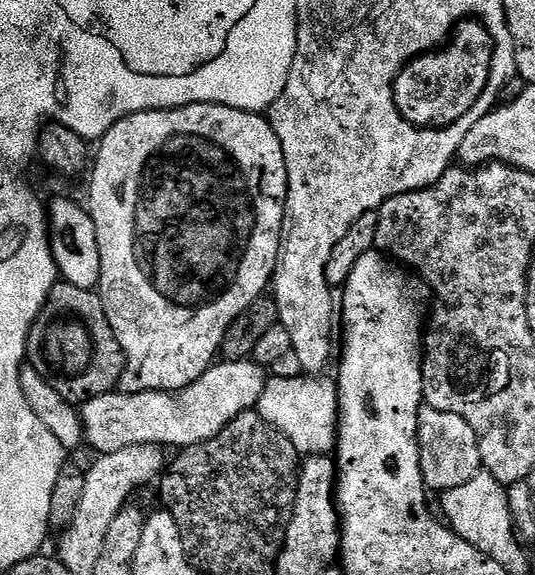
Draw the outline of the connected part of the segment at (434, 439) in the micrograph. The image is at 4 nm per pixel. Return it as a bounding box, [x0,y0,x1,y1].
[417,409,483,492]

